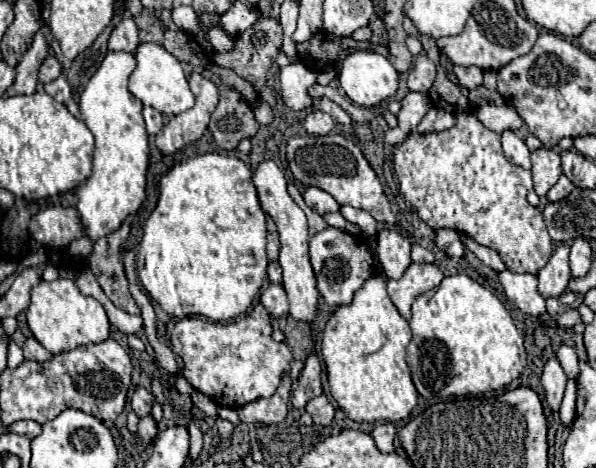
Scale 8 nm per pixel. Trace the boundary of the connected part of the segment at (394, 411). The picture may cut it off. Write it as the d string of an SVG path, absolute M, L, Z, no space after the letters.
M378 271L374 273L356 293L352 303L340 305L328 319L324 333L322 333L322 357L328 371L328 385L330 393L340 405L340 409L352 421L400 421L410 415L410 411L418 403L418 391L412 383L410 369L406 363L406 345L410 343L412 331L408 321L398 313L394 307L388 291L386 291L386 277Z

